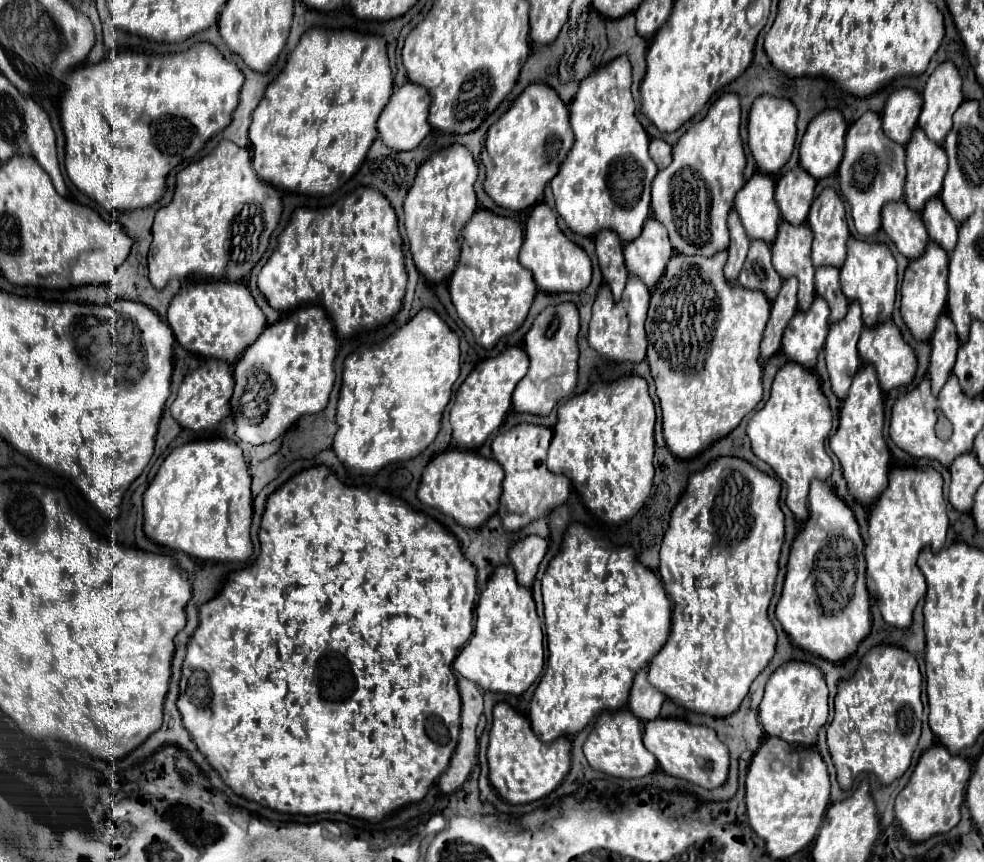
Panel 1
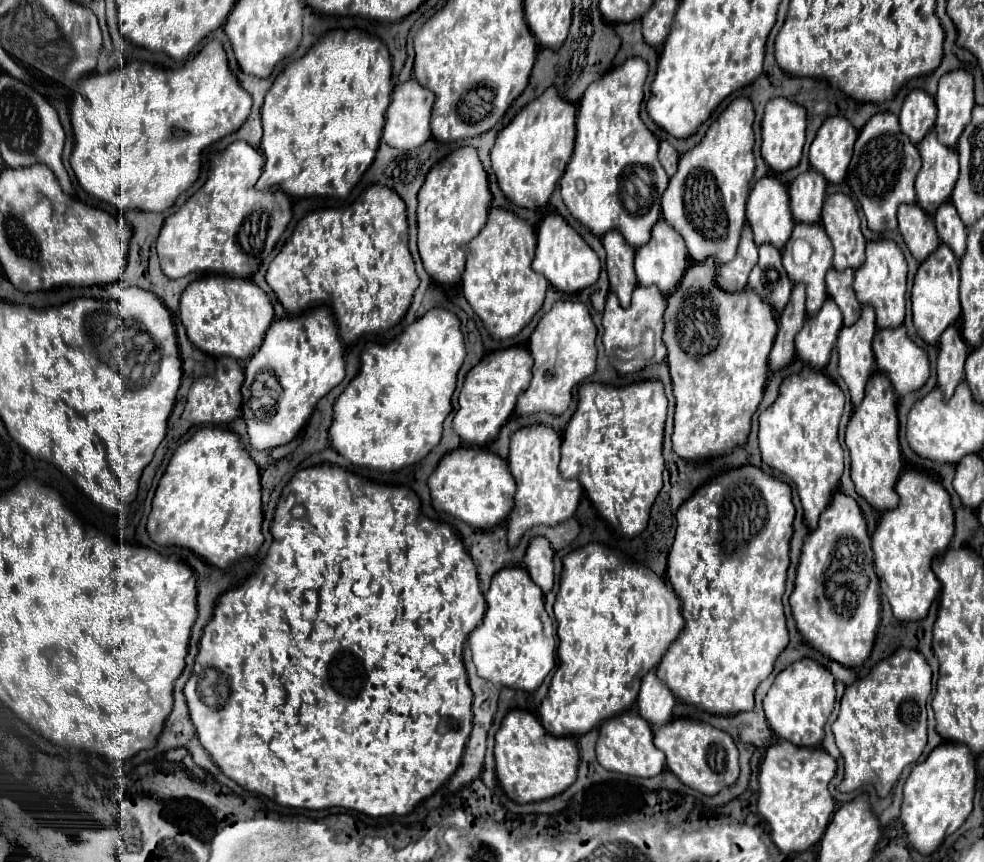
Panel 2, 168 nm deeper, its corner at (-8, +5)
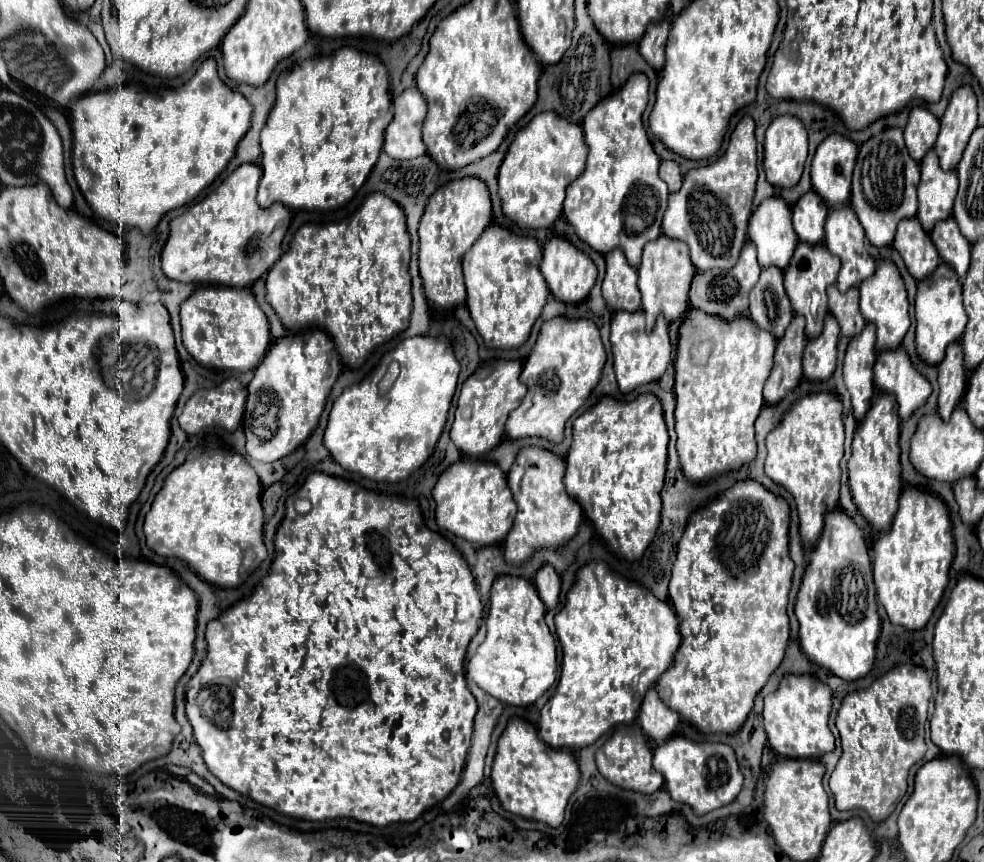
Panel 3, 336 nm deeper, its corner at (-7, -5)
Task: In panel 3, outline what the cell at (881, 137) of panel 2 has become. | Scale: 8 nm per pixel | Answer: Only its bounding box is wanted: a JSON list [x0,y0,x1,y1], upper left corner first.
[850,128,920,246]

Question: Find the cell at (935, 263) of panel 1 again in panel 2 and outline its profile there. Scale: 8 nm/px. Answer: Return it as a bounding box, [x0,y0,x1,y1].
[911,244,961,344]

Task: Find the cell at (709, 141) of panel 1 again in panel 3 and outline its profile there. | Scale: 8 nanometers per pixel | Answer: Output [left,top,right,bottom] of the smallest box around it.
[662,116,758,270]

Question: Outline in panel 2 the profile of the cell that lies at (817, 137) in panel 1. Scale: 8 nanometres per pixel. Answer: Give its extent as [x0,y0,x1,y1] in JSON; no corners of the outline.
[811,116,857,184]

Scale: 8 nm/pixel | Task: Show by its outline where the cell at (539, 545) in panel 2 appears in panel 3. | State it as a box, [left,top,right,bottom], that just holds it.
[534,564,560,608]

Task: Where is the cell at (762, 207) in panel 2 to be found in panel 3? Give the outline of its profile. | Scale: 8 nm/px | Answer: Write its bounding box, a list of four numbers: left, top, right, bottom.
[748,196,798,268]

